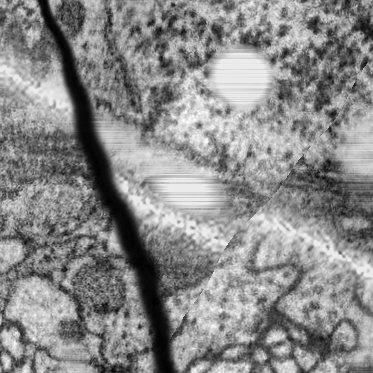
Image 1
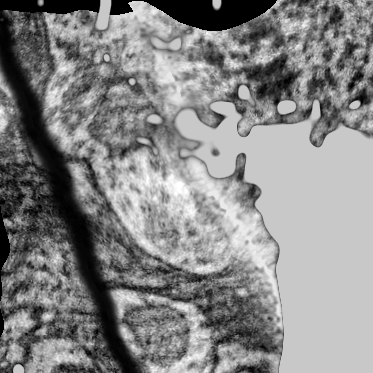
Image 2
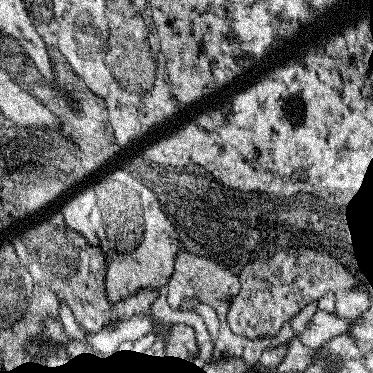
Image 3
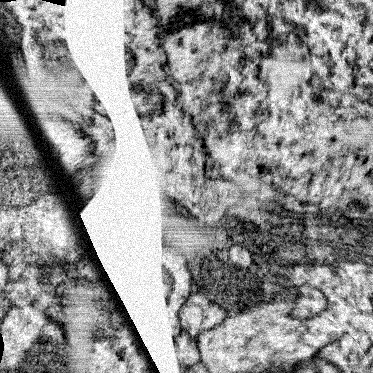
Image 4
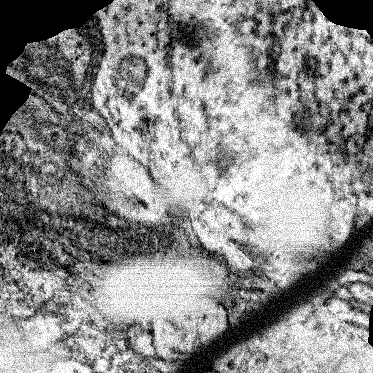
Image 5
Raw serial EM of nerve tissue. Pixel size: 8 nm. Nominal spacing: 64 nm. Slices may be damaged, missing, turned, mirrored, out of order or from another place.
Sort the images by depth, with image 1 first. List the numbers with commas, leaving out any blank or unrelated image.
1, 5, 4, 2, 3

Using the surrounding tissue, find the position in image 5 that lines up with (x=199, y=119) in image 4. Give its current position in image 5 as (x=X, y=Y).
(x=195, y=154)

